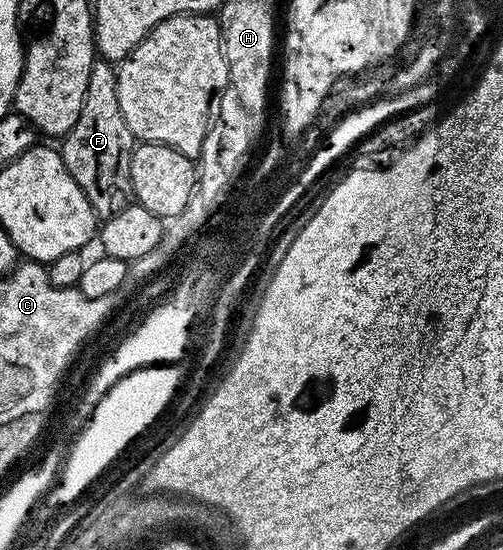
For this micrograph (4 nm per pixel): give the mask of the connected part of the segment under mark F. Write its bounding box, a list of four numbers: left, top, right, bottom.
[60,60,136,219]

